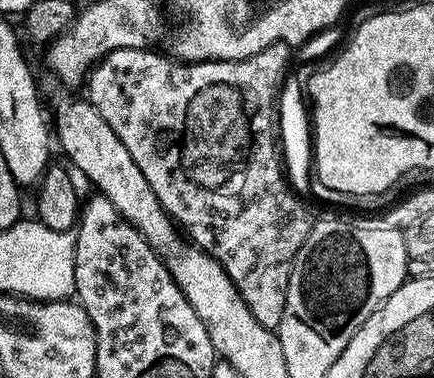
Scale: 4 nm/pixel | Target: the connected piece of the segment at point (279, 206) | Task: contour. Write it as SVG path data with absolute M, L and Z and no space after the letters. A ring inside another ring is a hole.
M275 42L261 54L245 58L242 62L183 63L173 60L171 57L163 58L162 55L155 54L156 52L152 48L146 50L122 48L110 52L101 62L96 63L86 79L87 101L91 102L94 108L98 108L98 112L102 112L102 120L106 120L106 124L110 124L110 128L114 128L114 132L118 132L118 140L122 140L122 144L126 144L126 152L130 152L134 164L138 164L138 168L142 168L142 176L146 176L146 184L150 184L154 196L159 200L161 208L167 212L168 217L187 235L193 246L207 254L228 275L229 282L235 286L242 301L248 305L248 311L252 313L256 323L265 326L267 330L276 332L282 320L283 309L286 308L287 284L290 280L292 262L298 256L299 249L302 248L303 242L312 230L314 221L313 215L308 215L307 208L299 202L301 199L289 185L285 167L282 165L281 151L278 149L278 134L274 129L282 79L289 73L287 70L290 47L284 42ZM212 102L222 102L222 104L218 104L222 108L218 108L218 112L212 112ZM212 114L218 114L218 128L224 122L228 132L222 132L222 130L212 132Z

